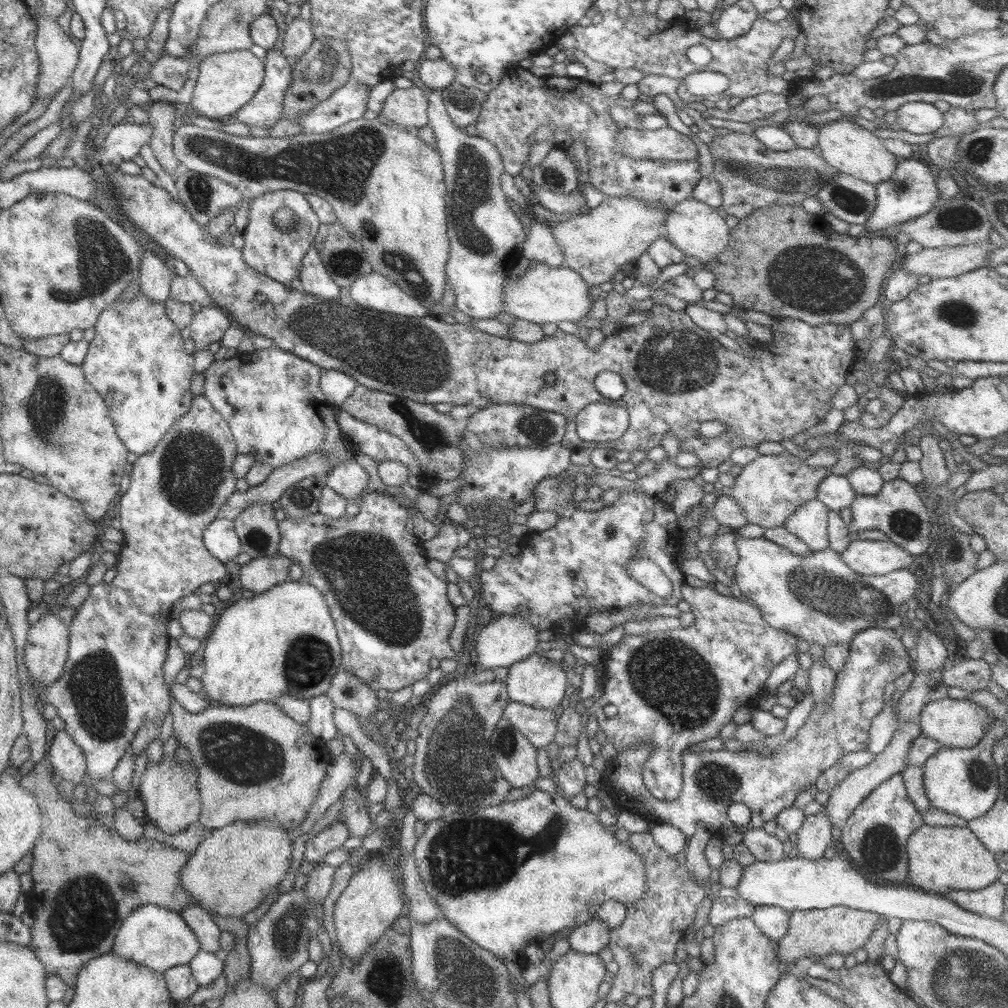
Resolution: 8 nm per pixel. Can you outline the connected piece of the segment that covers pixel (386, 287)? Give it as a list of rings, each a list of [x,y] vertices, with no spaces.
[[[375,271],[355,278],[346,294],[354,304],[374,312],[407,318],[429,315],[428,308],[424,308],[393,281]]]

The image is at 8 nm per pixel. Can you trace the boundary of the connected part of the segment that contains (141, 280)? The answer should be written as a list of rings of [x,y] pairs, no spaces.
[[[141,247],[139,255],[138,291],[154,304],[162,304],[169,296],[172,274],[153,252]]]

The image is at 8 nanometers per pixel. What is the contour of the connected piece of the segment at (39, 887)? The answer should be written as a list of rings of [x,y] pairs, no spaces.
[[[45,754],[32,769],[18,779],[18,784],[37,801],[41,811],[40,830],[31,848],[30,888],[31,908],[35,908],[35,922],[29,927],[29,948],[41,961],[46,975],[58,977],[65,987],[74,987],[74,981],[83,963],[110,951],[121,921],[143,904],[152,904],[178,913],[193,905],[193,899],[181,889],[179,872],[189,856],[181,850],[158,841],[141,838],[123,840],[113,829],[101,821],[75,815],[71,802],[67,802],[52,782],[52,770]]]

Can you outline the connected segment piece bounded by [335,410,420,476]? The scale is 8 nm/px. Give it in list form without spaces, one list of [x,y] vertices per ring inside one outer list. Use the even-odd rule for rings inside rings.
[[[343,410],[335,413],[335,424],[339,432],[345,436],[344,440],[353,444],[353,448],[357,448],[357,451],[365,454],[367,458],[377,463],[395,461],[402,464],[409,475],[420,475],[411,451],[398,436],[393,436],[363,421],[355,420]]]

